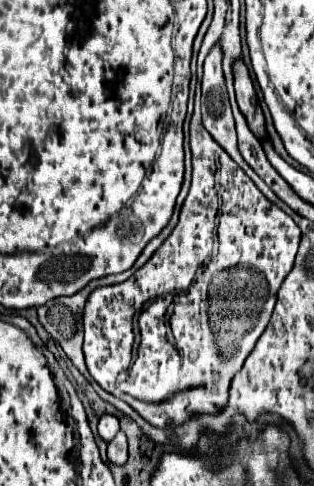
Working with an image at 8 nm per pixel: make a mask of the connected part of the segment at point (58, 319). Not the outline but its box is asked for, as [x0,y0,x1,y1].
[38,279,110,381]

